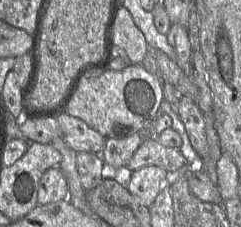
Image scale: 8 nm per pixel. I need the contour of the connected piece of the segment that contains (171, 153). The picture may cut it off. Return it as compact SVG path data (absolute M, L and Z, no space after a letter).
M144 138L127 167L135 171L152 165L162 167L170 174L182 167L188 167L189 164L180 149L165 147L155 138Z

